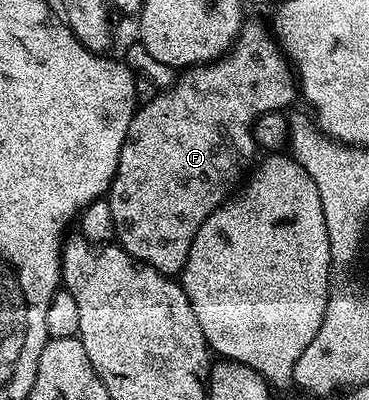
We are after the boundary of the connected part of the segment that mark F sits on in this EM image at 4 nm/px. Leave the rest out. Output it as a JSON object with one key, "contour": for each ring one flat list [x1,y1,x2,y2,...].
{"contour":[[246,22,233,46,221,58,182,70,174,78,172,87,142,102,134,110,125,144,119,153,117,173,107,192,111,217,115,217,116,242,136,262,154,267,160,275,173,277,180,273,191,253,195,233,199,233,203,221,211,217,213,210,234,194,246,174,245,163,252,164,253,154,258,154,257,142,253,140,253,123,268,111,289,109,285,107,291,106,298,95,295,72,285,52,277,46,270,28,266,24,264,27,261,23]]}

